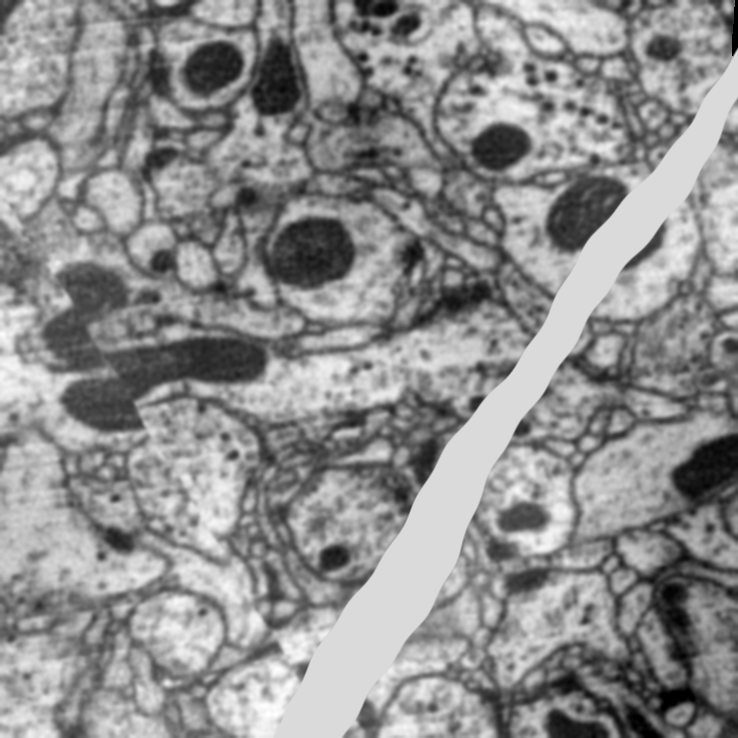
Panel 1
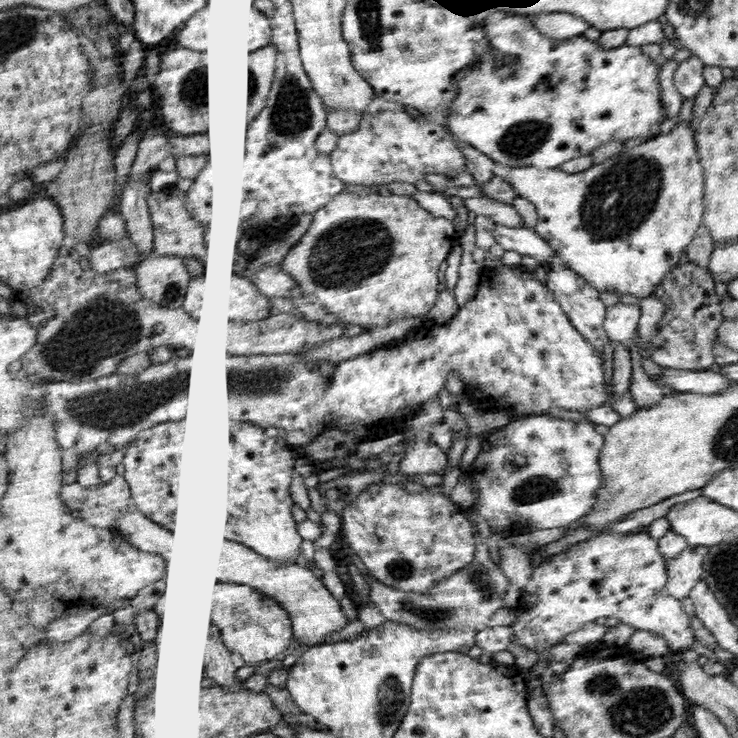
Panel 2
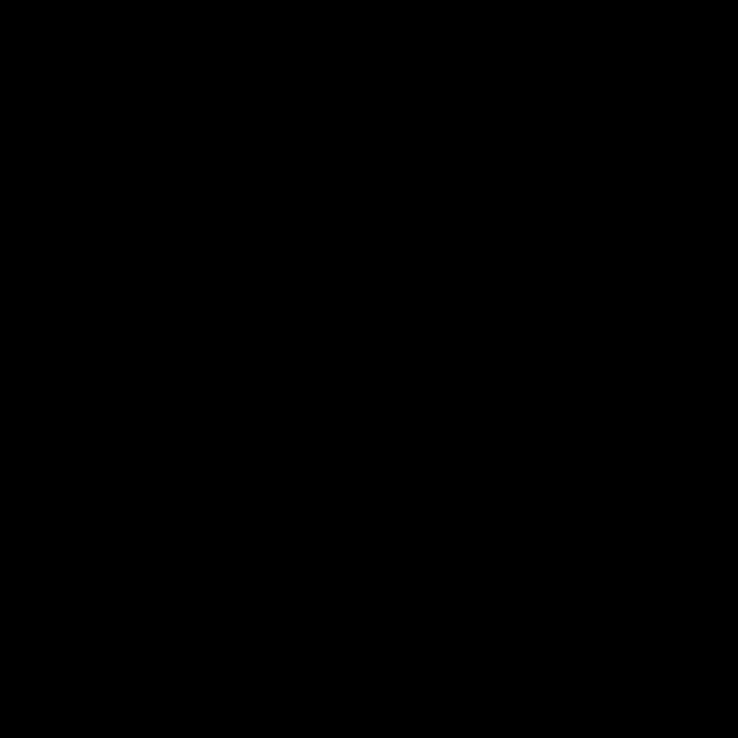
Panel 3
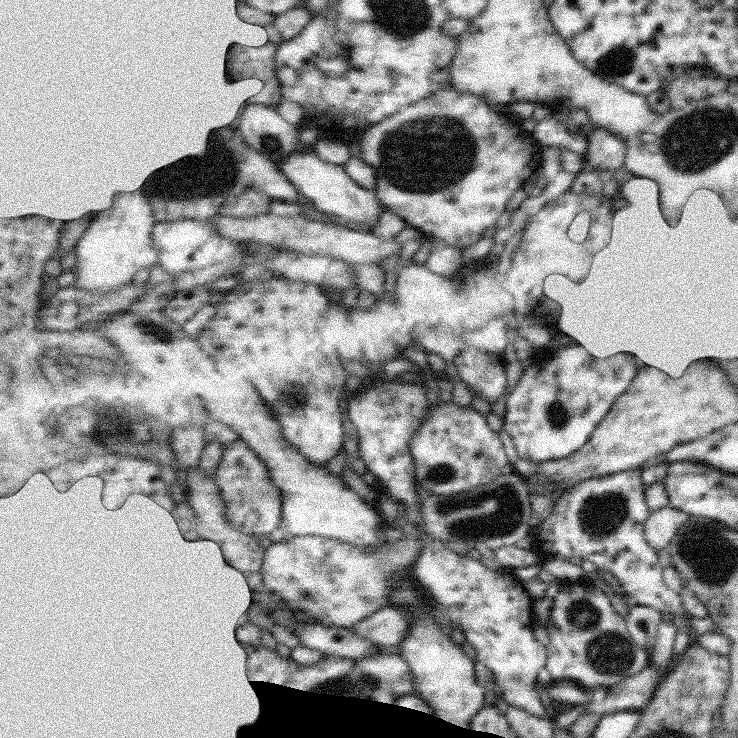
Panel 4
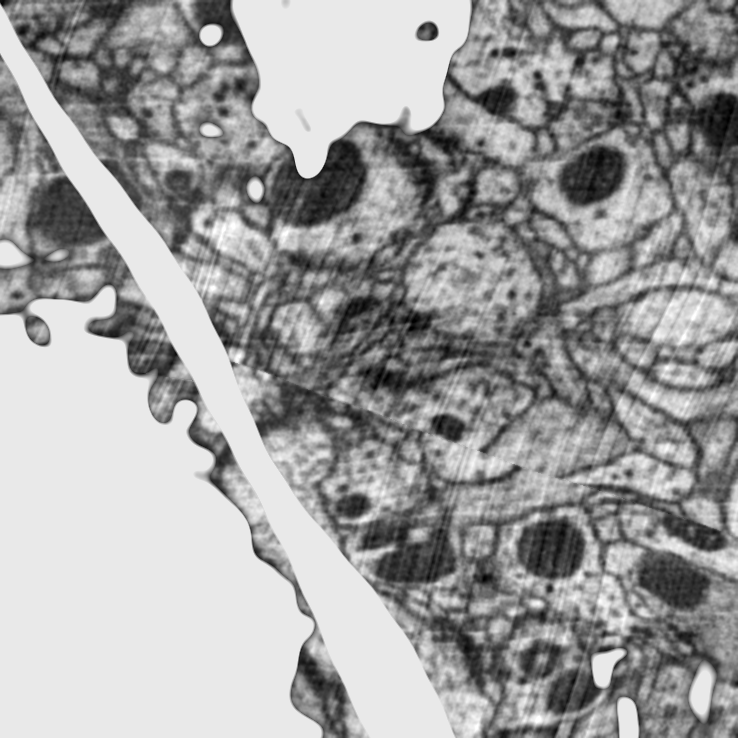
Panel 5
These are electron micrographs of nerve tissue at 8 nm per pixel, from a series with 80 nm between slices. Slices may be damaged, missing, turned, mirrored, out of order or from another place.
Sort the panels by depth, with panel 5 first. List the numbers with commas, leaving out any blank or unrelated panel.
5, 4, 2, 1

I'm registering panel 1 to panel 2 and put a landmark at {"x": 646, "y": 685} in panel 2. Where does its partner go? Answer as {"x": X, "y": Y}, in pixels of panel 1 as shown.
{"x": 593, "y": 719}

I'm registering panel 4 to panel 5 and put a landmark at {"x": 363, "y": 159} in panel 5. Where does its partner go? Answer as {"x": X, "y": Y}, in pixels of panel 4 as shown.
{"x": 475, "y": 131}

